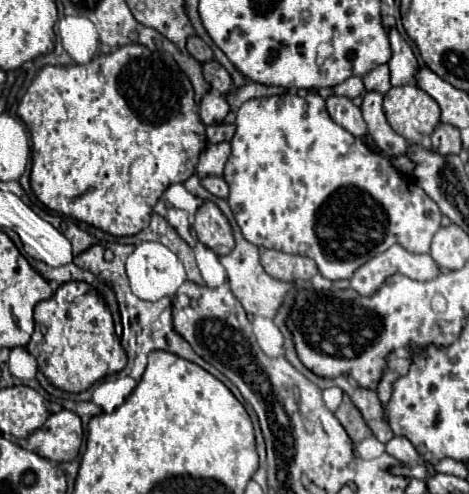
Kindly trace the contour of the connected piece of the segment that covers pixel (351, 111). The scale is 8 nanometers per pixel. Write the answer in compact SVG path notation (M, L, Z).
M330 95L326 99L326 109L328 109L330 117L340 127L344 127L346 131L350 131L354 137L364 139L368 135L368 129L366 129L366 121L362 117L362 111L360 111L360 107L356 107L352 103L352 99L338 97L338 95Z

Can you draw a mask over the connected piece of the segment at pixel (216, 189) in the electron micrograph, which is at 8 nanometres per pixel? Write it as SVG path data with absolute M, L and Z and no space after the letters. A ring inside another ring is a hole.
M208 175L208 177L202 177L200 179L202 185L216 197L228 197L228 185L224 181L224 177L218 177L218 175Z

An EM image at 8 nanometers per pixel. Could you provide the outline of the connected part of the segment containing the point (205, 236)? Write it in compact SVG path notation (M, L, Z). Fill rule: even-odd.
M204 201L196 211L194 231L198 241L212 249L216 255L228 255L234 249L232 227L226 215L212 201Z

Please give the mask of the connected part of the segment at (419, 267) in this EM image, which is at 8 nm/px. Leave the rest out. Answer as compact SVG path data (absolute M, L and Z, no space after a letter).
M392 245L388 251L372 257L360 269L356 269L350 279L350 287L360 295L370 297L386 283L388 277L396 273L416 281L428 281L434 279L440 269L428 253L414 255L402 249L402 245Z

